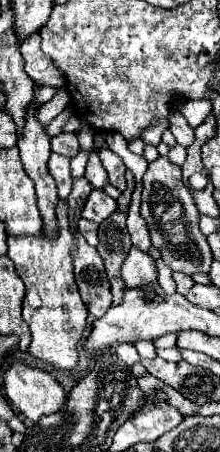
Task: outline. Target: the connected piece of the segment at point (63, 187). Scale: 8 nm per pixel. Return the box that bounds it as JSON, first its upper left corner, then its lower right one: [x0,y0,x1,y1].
[48,154,72,200]

